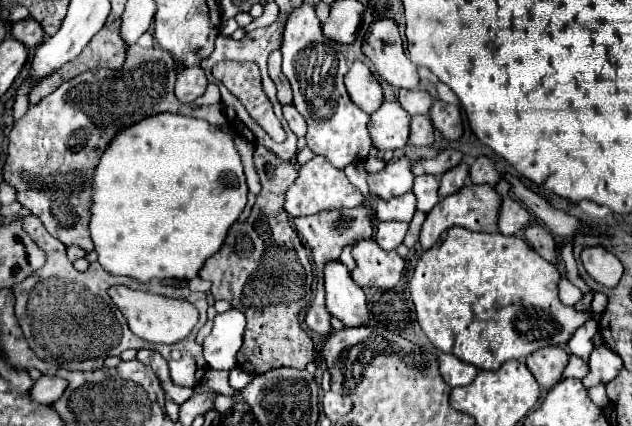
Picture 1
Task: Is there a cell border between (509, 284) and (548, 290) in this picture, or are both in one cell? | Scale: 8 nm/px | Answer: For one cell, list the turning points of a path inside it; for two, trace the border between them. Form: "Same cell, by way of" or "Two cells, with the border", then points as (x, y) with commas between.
Same cell, by way of (527, 292)

